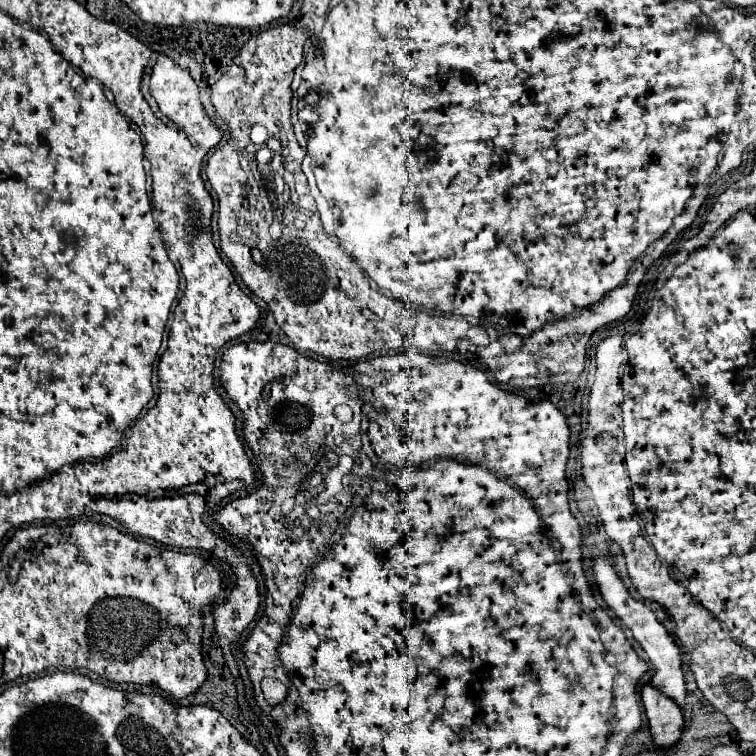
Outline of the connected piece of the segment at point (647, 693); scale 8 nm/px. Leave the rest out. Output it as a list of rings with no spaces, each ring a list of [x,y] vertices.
[[[652,684],[642,686],[642,702],[650,722],[650,732],[654,736],[654,746],[656,748],[674,746],[680,740],[684,728],[680,706]]]

